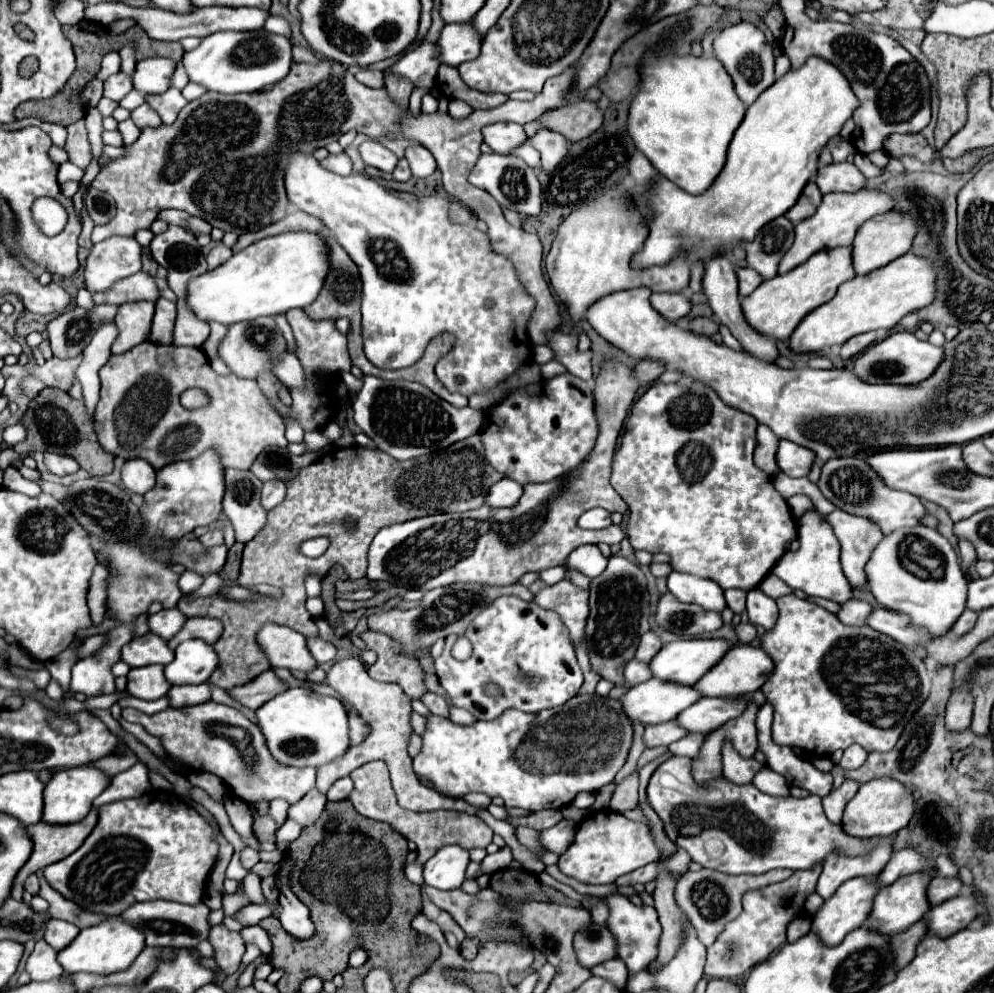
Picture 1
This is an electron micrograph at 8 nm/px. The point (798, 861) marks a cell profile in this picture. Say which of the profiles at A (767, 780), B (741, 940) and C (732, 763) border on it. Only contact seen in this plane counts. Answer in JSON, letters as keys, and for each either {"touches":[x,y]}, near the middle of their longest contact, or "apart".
{"A":{"touches":[768,794]},"B":{"touches":[805,868]},"C":{"touches":[735,782]}}

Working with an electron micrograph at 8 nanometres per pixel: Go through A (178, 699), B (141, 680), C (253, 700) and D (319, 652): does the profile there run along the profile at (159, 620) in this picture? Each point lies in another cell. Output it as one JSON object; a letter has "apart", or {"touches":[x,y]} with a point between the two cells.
{"A":"apart","B":"apart","C":"apart","D":"apart"}

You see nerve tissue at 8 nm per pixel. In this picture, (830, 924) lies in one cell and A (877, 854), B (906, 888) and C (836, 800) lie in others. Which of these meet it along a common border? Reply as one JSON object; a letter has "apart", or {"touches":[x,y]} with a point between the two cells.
{"A":{"touches":[850,879]},"B":{"touches":[872,906]},"C":"apart"}

